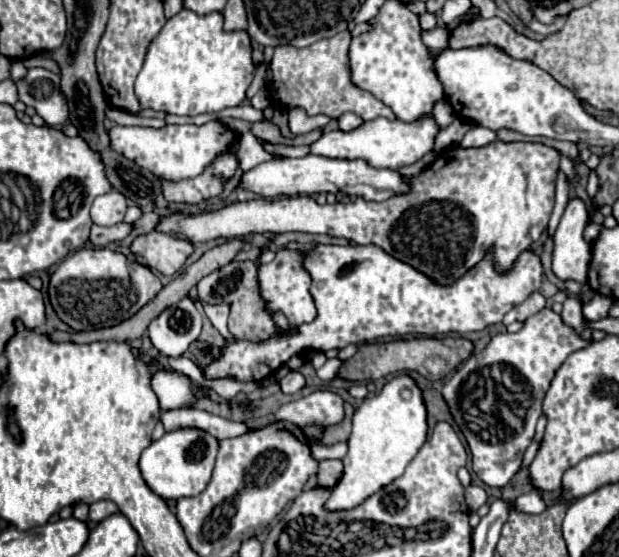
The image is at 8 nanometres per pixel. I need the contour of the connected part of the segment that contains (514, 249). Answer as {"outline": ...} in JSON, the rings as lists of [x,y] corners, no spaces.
{"outline":[[[493,141],[485,147],[451,147],[439,155],[425,171],[403,177],[411,183],[407,195],[393,195],[387,201],[365,201],[355,197],[349,203],[319,205],[309,195],[285,197],[277,201],[251,199],[225,205],[217,211],[185,215],[169,213],[155,225],[157,231],[179,235],[191,243],[205,243],[217,237],[239,239],[257,233],[327,233],[345,237],[359,245],[379,245],[423,271],[441,285],[451,285],[467,269],[479,263],[491,247],[495,267],[507,271],[521,251],[545,231],[555,197],[561,153],[543,143],[527,141]]]}

